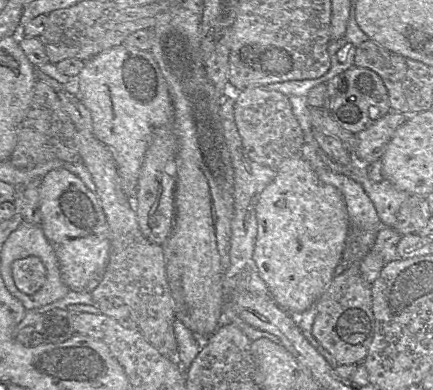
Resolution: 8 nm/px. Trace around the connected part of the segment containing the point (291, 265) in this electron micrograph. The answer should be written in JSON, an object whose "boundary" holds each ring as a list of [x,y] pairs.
{"boundary":[[[302,156],[285,159],[276,168],[274,179],[264,188],[256,203],[257,237],[253,259],[269,294],[283,309],[299,314],[312,305],[336,276],[351,226],[346,203],[340,191],[317,177]]]}

